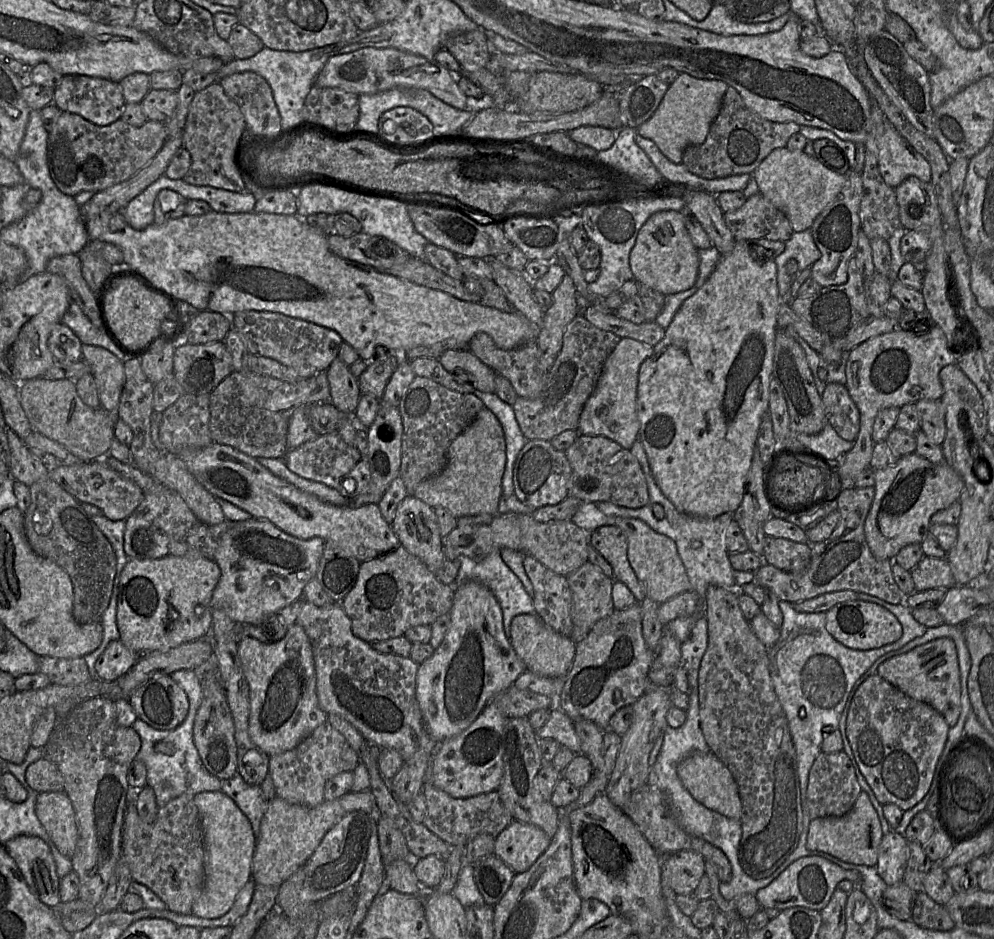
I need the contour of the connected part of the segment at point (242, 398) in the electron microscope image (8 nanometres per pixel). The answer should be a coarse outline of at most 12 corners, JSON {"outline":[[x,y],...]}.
{"outline":[[326,371],[292,384],[232,372],[209,394],[214,442],[283,458],[293,412],[328,402]]}

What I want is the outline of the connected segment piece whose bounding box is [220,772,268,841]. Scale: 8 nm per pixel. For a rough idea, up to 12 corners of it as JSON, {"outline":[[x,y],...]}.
{"outline":[[236,772],[220,791],[248,818],[257,841],[268,808],[260,786]]}

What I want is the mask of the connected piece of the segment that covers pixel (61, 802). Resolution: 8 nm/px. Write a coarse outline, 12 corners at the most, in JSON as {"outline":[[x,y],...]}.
{"outline":[[39,793],[35,814],[52,844],[71,858],[78,840],[66,793]]}

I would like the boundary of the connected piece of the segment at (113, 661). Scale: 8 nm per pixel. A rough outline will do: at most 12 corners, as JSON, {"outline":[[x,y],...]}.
{"outline":[[111,641],[95,663],[95,677],[115,681],[138,661]]}

